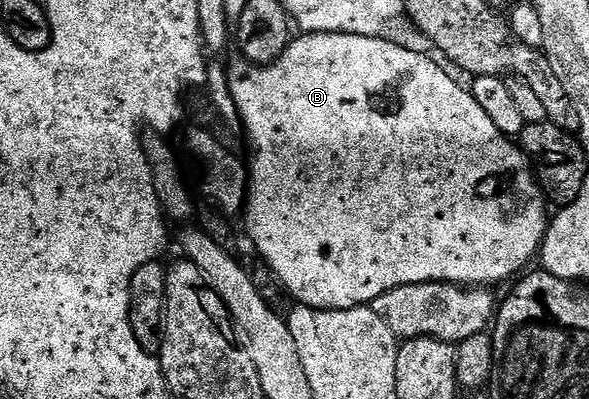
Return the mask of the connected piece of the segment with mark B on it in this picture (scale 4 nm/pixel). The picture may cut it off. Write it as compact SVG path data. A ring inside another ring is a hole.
M307 32L295 35L274 64L259 66L237 62L228 68L230 96L238 108L241 127L244 132L246 128L250 135L248 199L244 209L246 228L250 231L251 242L258 247L259 254L266 259L275 278L290 291L292 299L298 300L294 302L303 308L352 310L370 306L388 290L396 290L405 284L495 286L501 280L513 281L523 271L521 268L533 256L535 259L539 255L546 236L548 196L530 157L511 137L496 130L492 118L484 114L469 87L461 88L433 55L413 52L386 39L360 34Z

